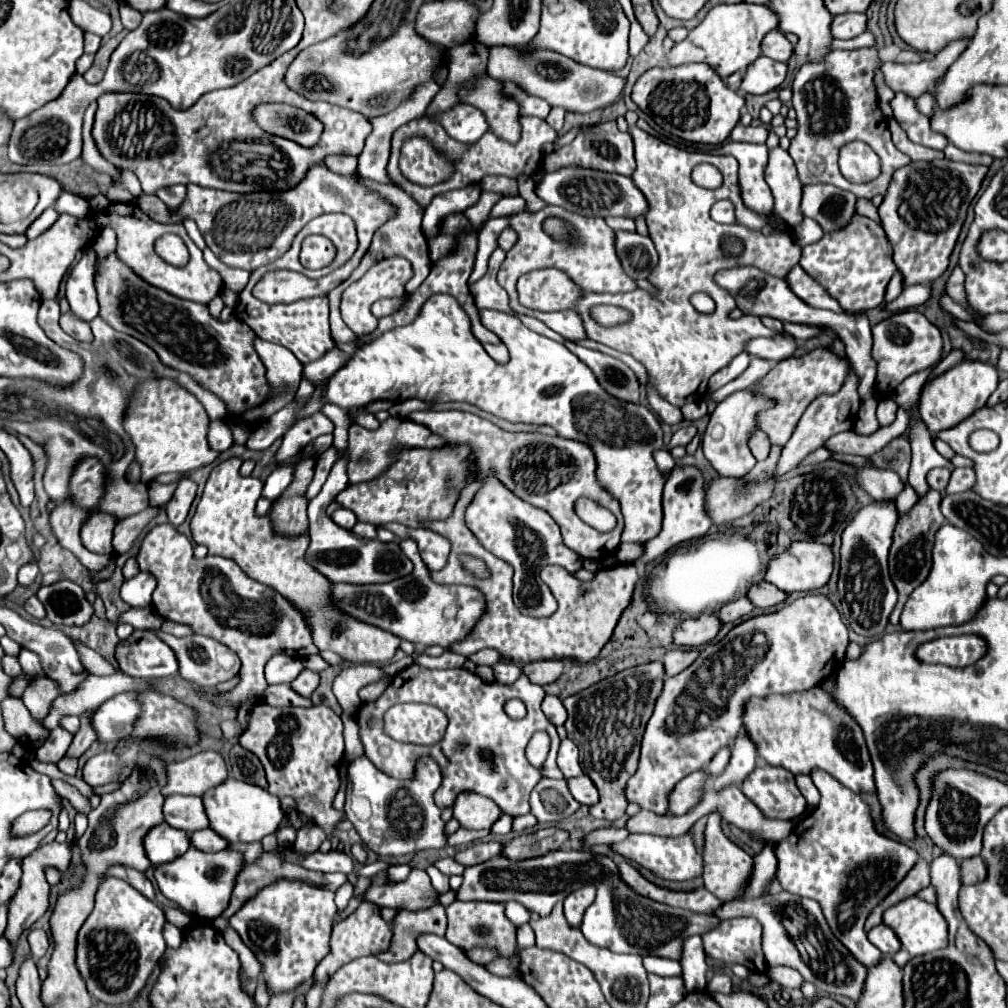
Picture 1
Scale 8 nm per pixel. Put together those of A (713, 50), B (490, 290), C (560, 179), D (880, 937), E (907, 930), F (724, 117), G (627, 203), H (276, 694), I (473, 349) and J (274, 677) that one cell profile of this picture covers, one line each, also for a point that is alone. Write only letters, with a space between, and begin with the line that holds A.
A
B
C G
D
E
F
H
I
J

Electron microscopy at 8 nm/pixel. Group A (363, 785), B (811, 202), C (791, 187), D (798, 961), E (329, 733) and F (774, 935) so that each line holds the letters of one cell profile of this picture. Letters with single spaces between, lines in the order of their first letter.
A
B
C
D F
E

